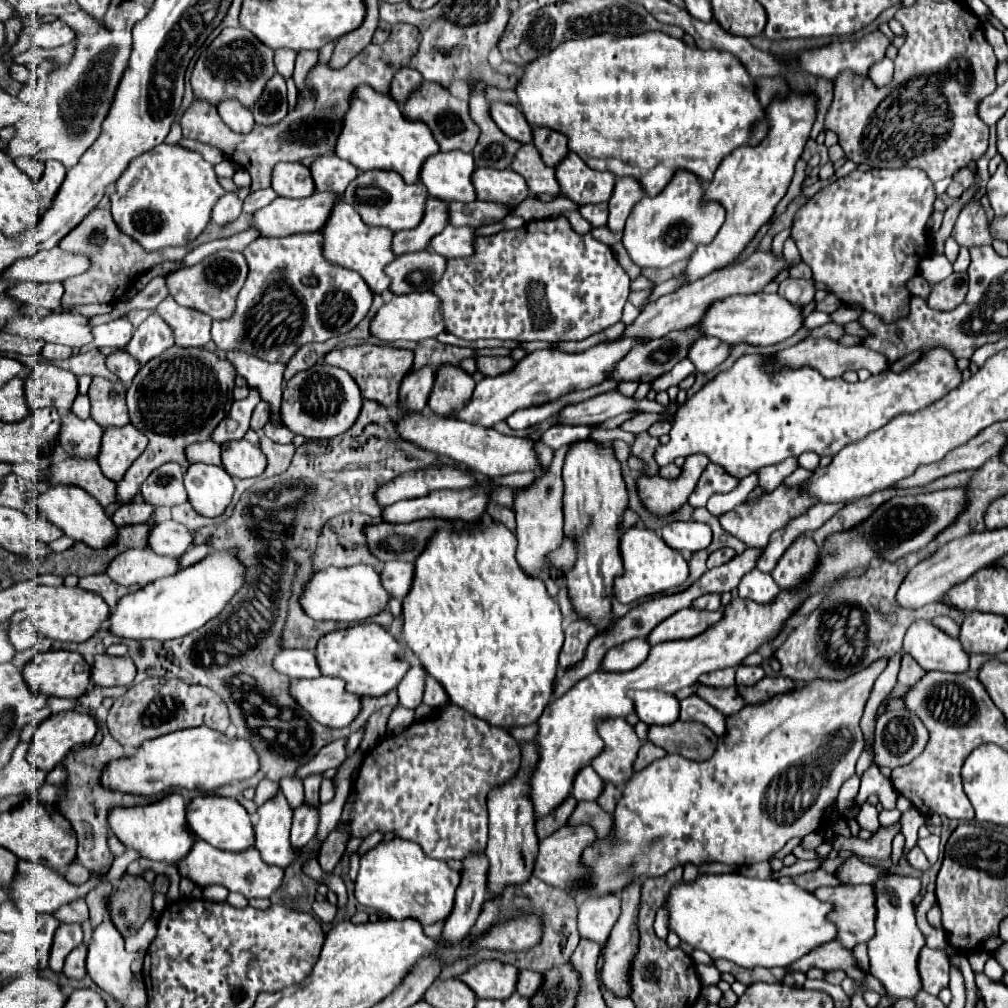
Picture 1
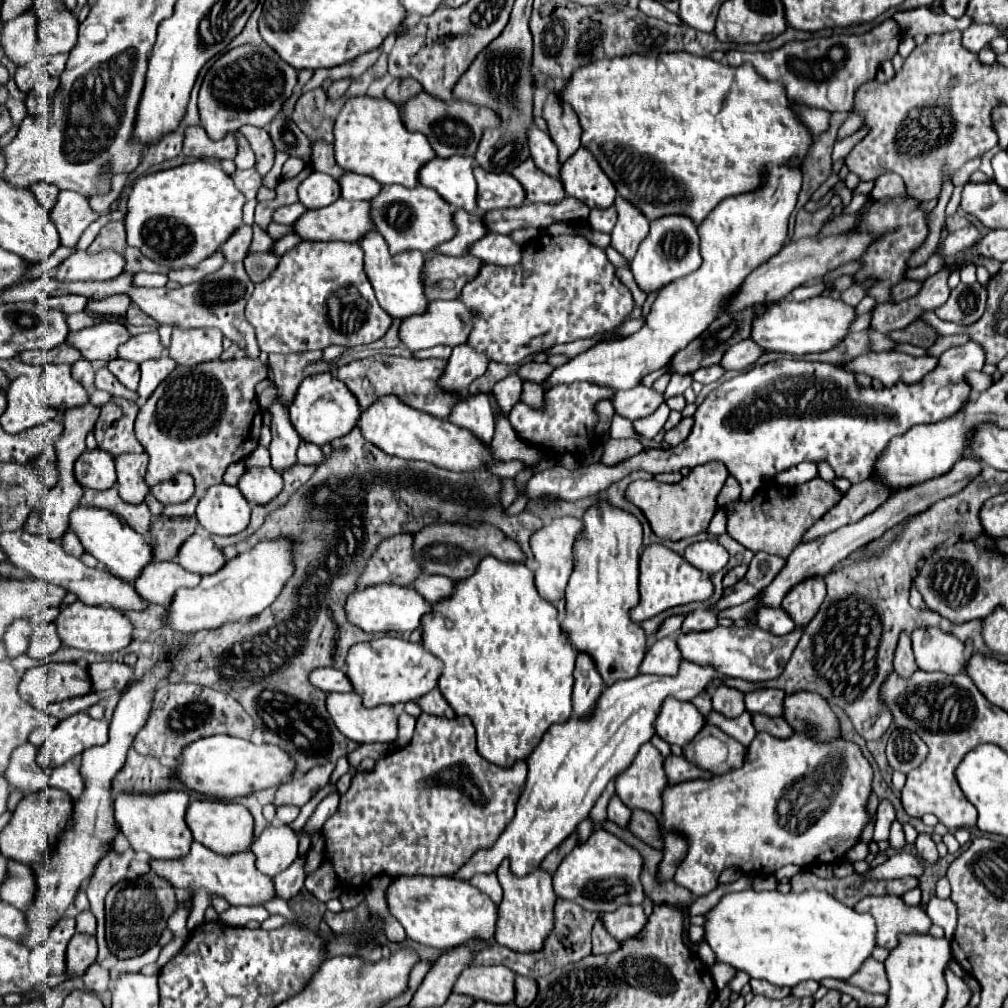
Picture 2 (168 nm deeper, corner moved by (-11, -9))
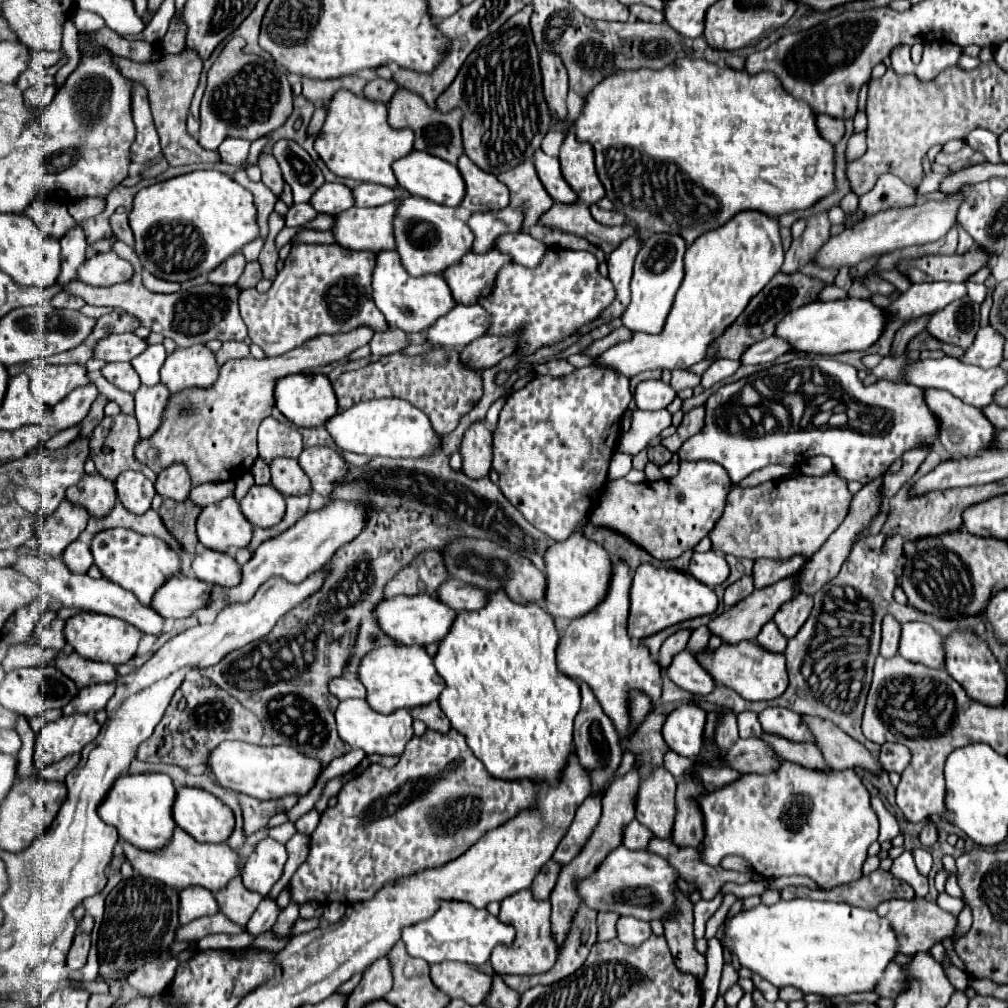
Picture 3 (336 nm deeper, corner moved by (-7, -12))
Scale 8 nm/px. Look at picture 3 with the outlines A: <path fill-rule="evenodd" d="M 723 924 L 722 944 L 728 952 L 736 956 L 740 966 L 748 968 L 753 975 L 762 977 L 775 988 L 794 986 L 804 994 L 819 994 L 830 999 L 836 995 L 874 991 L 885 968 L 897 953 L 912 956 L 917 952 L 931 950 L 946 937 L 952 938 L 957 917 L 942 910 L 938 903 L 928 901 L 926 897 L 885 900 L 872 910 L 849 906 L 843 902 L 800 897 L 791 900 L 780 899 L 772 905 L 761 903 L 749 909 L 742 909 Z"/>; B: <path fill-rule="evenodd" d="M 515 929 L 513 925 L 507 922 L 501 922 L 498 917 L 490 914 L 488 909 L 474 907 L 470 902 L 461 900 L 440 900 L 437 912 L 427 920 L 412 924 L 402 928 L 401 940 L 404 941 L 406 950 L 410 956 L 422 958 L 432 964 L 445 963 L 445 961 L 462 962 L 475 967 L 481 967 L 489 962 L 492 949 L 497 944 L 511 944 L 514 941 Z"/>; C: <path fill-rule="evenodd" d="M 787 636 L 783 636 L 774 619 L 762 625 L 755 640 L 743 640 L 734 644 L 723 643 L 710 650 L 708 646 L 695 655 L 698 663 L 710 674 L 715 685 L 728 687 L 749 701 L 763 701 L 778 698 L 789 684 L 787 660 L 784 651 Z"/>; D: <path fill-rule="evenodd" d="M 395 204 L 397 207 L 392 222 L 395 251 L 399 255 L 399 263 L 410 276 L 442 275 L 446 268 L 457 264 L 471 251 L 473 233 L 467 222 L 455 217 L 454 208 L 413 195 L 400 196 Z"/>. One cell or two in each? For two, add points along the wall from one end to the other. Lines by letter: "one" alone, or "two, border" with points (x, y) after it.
A: two, border (873, 911), (882, 916), (893, 930), (897, 952)
B: one
C: two, border (756, 639), (758, 643), (767, 649), (782, 653)
D: one

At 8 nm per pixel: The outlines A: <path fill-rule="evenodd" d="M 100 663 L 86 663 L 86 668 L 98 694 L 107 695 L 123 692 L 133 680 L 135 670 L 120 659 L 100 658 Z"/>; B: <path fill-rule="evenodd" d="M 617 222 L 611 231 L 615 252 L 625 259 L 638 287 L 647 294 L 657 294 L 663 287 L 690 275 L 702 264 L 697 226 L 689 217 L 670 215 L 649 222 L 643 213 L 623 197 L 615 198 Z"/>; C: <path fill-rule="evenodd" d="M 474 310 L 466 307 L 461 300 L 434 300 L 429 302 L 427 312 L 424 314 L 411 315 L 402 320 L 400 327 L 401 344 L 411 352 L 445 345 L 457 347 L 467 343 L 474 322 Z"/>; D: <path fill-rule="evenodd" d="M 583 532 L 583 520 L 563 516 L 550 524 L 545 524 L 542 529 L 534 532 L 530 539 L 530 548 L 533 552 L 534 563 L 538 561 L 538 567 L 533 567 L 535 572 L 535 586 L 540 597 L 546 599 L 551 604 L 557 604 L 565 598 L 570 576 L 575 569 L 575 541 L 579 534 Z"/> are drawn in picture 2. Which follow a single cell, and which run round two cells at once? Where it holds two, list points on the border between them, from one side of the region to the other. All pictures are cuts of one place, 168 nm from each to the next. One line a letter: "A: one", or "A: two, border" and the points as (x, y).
A: one
B: two, border (649, 222), (648, 231), (637, 246), (630, 266)
C: one
D: one

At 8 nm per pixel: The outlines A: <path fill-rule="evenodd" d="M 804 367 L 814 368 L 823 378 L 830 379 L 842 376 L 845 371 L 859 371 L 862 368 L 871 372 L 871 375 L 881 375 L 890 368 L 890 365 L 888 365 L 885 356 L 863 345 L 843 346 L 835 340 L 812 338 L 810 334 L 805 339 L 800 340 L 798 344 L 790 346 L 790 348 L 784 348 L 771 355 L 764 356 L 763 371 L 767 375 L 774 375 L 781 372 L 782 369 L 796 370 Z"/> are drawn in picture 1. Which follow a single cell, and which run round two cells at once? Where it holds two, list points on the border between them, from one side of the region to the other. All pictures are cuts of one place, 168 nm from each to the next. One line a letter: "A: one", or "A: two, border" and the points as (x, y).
A: one

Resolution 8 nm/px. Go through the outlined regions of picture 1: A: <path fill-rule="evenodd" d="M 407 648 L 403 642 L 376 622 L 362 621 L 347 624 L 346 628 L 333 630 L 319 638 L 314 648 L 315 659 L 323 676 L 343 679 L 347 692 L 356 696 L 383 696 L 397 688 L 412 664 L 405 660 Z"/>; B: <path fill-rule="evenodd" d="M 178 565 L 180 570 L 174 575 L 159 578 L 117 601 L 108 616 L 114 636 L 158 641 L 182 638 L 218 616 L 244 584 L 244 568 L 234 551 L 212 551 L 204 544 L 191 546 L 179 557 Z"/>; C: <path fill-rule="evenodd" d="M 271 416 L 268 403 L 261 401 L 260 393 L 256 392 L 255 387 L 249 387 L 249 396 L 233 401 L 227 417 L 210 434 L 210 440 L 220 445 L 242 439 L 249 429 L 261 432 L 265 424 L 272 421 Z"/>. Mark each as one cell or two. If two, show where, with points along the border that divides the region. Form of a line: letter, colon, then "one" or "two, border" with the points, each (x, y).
A: one
B: two, border (212, 551), (191, 565), (180, 569)
C: two, border (262, 401), (251, 412), (250, 428)

